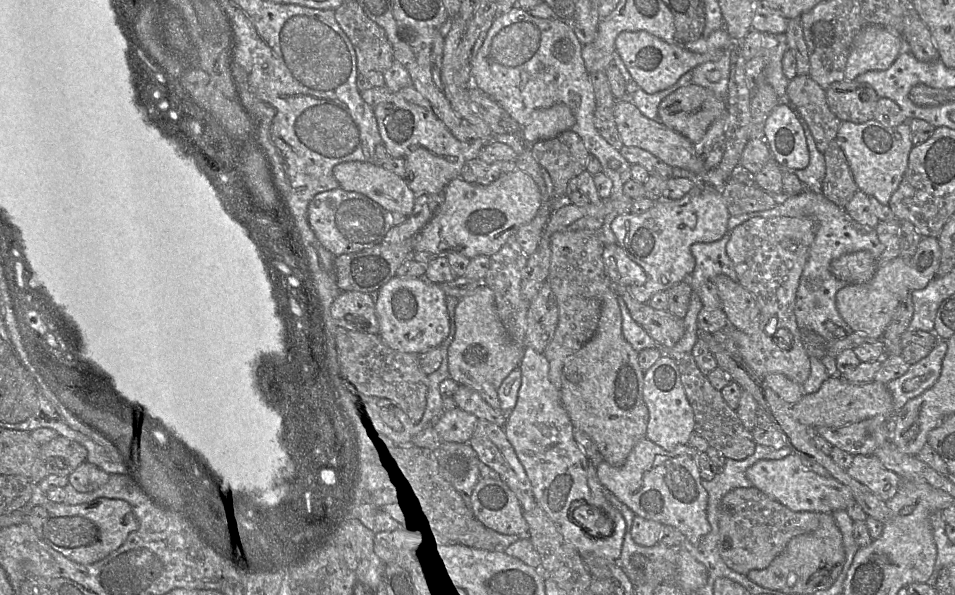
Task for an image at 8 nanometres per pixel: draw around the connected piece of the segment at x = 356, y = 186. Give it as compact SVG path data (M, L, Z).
M360 161L343 162L333 168L333 175L341 189L363 194L391 213L399 212L408 217L413 210L416 194L409 188L404 178L381 165Z

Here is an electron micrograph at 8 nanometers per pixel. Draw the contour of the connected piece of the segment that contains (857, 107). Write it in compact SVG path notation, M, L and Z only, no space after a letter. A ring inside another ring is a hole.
M842 80L832 83L825 92L830 110L841 121L860 124L874 119L879 97L871 85Z

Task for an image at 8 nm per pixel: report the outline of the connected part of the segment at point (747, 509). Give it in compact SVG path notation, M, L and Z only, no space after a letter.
M753 486L735 488L724 495L719 505L718 553L730 569L746 575L751 570L767 568L793 537L815 531L819 523L819 515L816 512L792 511Z

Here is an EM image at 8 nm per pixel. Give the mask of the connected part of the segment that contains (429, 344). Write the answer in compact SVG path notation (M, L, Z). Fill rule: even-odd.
M392 278L377 295L375 303L379 336L392 349L421 354L439 347L450 332L450 320L444 291L426 279Z

